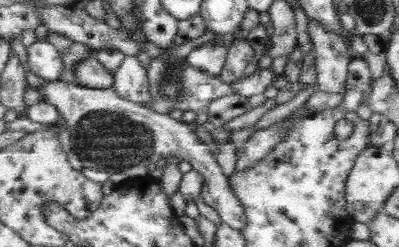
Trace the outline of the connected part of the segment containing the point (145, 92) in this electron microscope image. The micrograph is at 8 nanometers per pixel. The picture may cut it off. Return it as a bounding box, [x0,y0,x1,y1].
[114,56,154,106]

